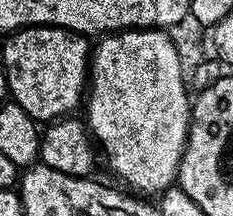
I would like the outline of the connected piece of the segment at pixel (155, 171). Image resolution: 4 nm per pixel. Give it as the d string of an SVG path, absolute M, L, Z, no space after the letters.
M142 27L132 31L114 31L106 34L98 43L101 44L98 47L96 44L91 51L87 80L89 134L93 136L104 158L105 155L109 158L110 169L126 183L124 186L130 192L160 193L166 187L174 186L177 167L181 164L189 136L191 91L187 86L187 75L180 65L179 53L173 44L173 36L165 29Z

